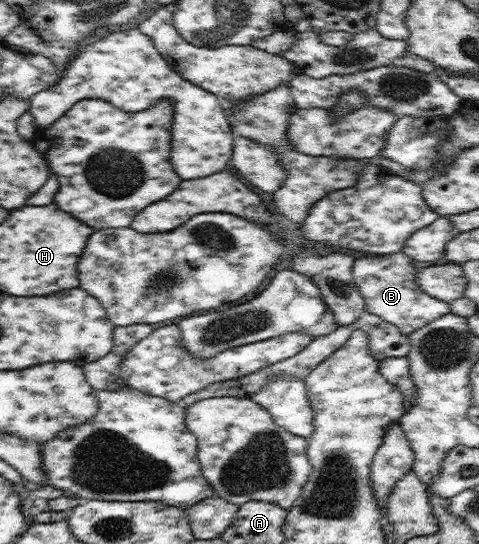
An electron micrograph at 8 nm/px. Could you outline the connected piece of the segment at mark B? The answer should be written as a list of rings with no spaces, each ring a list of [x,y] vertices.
[[[399,251],[390,255],[369,255],[366,254],[361,258],[354,259],[354,265],[352,266],[352,275],[359,289],[359,292],[363,295],[365,301],[365,309],[370,314],[379,316],[379,318],[397,326],[403,335],[409,337],[415,330],[419,330],[423,326],[441,318],[441,316],[449,313],[448,302],[433,298],[429,294],[424,293],[420,289],[416,276],[418,273],[417,267],[413,265],[412,258],[405,254],[403,251]]]

